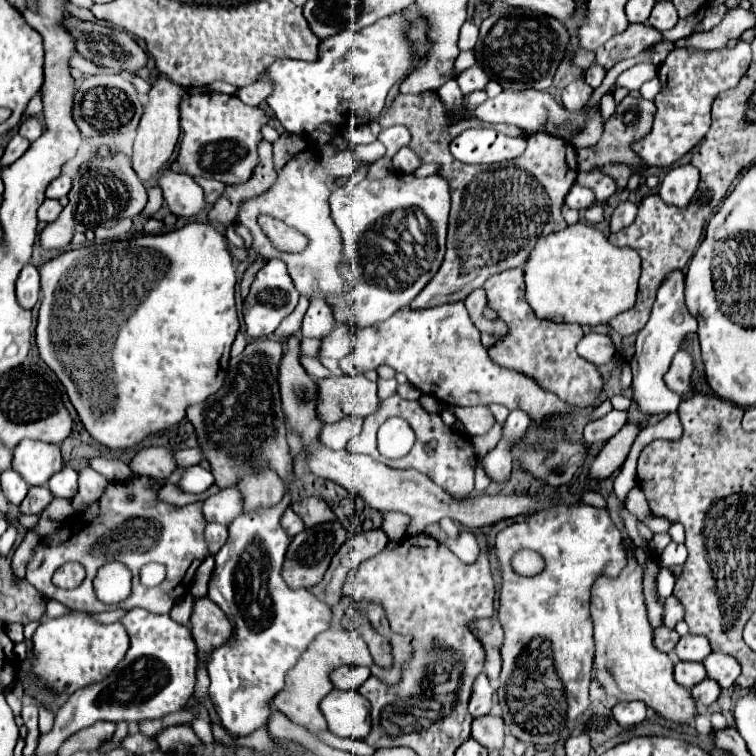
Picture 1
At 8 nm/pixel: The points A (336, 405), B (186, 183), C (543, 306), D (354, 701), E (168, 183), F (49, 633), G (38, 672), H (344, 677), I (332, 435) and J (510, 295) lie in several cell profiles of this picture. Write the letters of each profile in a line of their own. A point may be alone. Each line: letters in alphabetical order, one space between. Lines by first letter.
A
B E
C
D
F G
H
I
J

